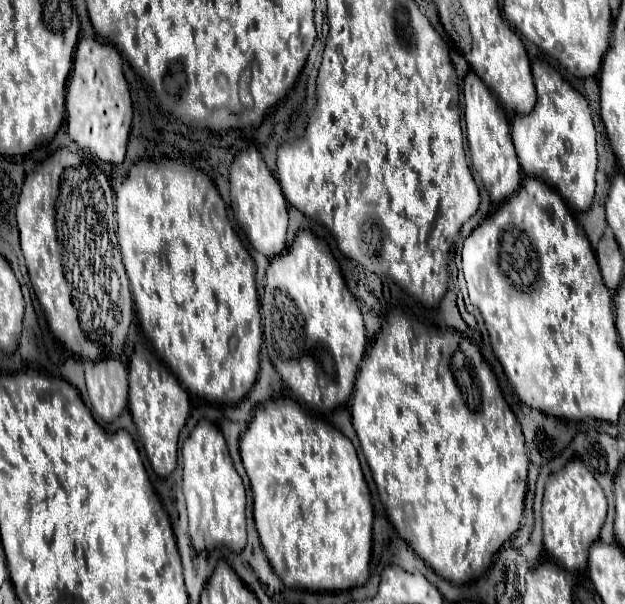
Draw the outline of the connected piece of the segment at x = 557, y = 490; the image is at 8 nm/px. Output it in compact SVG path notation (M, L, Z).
M581 459L569 461L561 471L549 477L543 495L543 545L549 557L569 571L587 567L587 551L599 539L605 523L607 499L595 477L587 471Z

